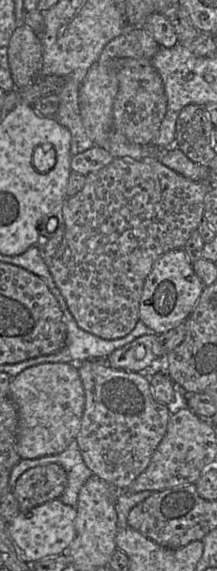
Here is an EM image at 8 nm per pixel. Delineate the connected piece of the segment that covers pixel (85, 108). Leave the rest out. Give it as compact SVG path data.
M95 62L88 70L79 91L80 114L84 128L90 139L113 157L142 160L165 155L170 148L158 147L152 143L139 145L130 142L114 125L113 103L118 92L118 78L115 70Z

